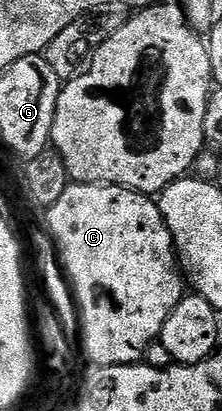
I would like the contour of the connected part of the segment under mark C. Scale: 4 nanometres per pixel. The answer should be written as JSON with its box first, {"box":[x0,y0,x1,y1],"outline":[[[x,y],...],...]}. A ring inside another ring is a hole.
{"box":[47,183,187,366],"outline":[[[70,183],[66,191],[60,196],[59,201],[47,210],[48,236],[57,234],[57,240],[61,241],[62,252],[65,252],[66,264],[77,283],[80,293],[82,309],[85,313],[86,341],[89,342],[89,354],[94,366],[110,365],[112,361],[118,361],[120,365],[136,365],[146,356],[149,346],[160,338],[163,325],[167,323],[167,317],[171,311],[186,296],[187,285],[183,280],[183,274],[179,268],[177,251],[173,247],[173,236],[167,227],[167,223],[161,214],[161,206],[152,196],[144,193],[136,193],[134,189],[125,189],[122,185],[83,185]]]}

